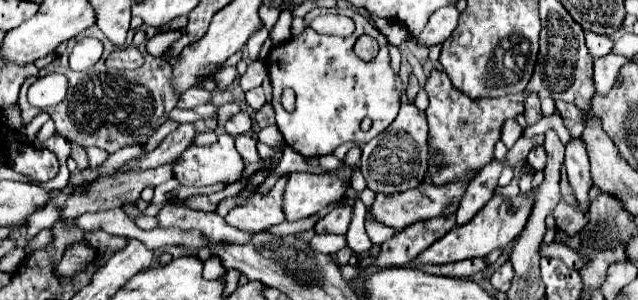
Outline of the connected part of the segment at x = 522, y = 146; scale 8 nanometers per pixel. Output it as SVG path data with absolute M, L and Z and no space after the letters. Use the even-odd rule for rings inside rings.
M535 135L535 137L531 137L531 139L521 137L521 139L507 151L507 163L509 163L511 167L517 167L521 161L525 161L527 153L529 153L533 147L541 145L541 143L543 143L543 135Z

